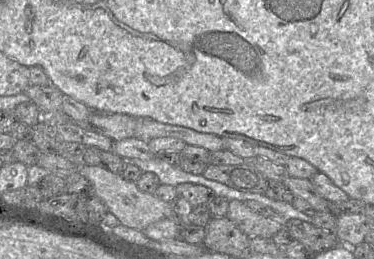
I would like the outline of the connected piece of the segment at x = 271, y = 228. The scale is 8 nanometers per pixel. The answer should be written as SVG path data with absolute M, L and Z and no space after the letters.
M238 200L229 201L227 218L249 238L272 238L283 227L282 220L263 217Z

